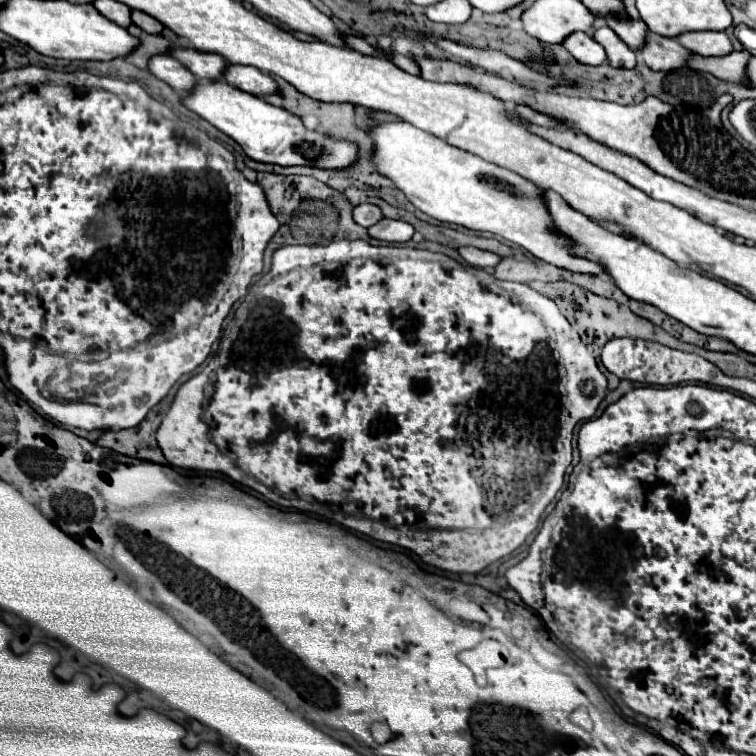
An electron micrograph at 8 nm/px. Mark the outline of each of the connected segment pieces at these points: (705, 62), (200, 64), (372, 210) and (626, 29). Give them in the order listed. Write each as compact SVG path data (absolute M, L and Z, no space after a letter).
M733 51L723 57L701 57L693 55L689 59L689 67L695 71L711 73L713 77L737 85L747 85L747 63L751 59L751 53L747 51Z
M173 47L169 55L175 57L181 65L185 65L195 75L197 81L219 79L227 65L225 59L219 57L217 53L203 53L203 51L195 51L189 47Z
M363 203L363 205L357 205L353 209L353 219L363 225L363 227L371 227L375 225L379 219L383 219L383 213L377 205L371 205L371 203Z
M605 17L605 23L627 43L629 49L639 51L645 45L647 25L643 25L643 21L633 21L627 17Z

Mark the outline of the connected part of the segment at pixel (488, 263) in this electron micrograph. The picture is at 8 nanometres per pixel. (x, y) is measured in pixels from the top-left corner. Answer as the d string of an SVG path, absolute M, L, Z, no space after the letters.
M461 247L459 253L473 267L495 267L495 265L501 263L501 257L497 253L483 251L483 249L477 249L477 247Z

